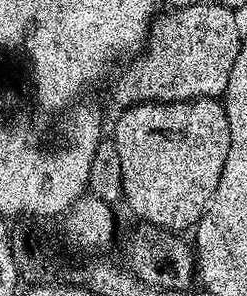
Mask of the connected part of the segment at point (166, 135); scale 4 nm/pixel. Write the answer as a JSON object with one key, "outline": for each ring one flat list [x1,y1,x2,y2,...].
{"outline":[[194,99,191,103,137,103,134,107,123,108,119,113,121,115,120,120,116,123,114,138,118,145,118,157,122,161,123,202,128,203,129,209,140,218,140,221,161,231,184,233,187,227,188,230,195,228,206,213,206,209,218,189,218,181,222,177,222,169,226,165,226,153,230,153,230,125,226,121,223,102,220,99]]}

